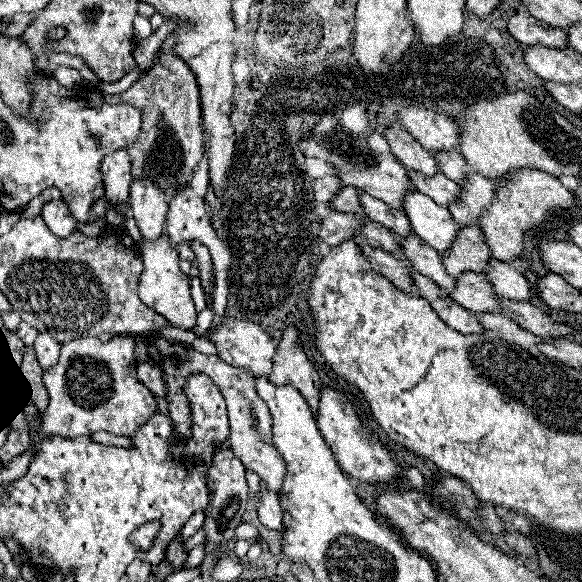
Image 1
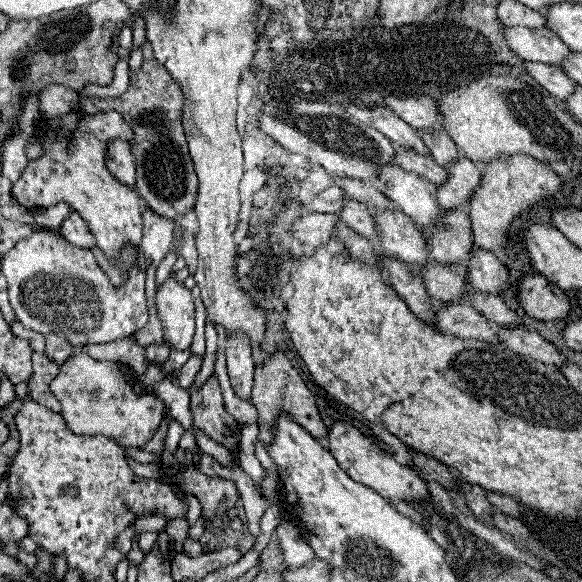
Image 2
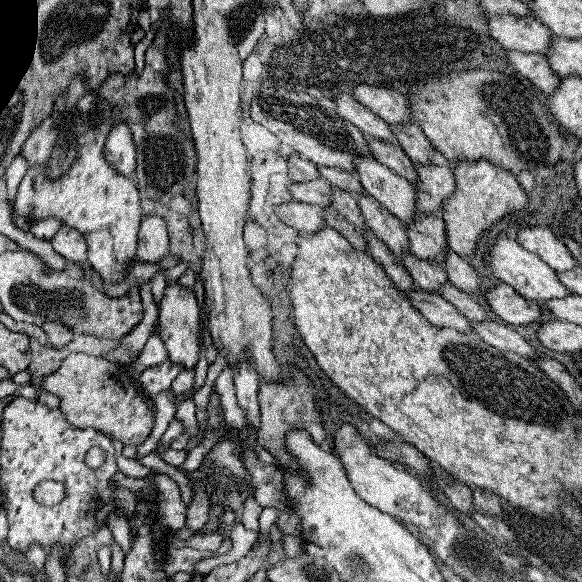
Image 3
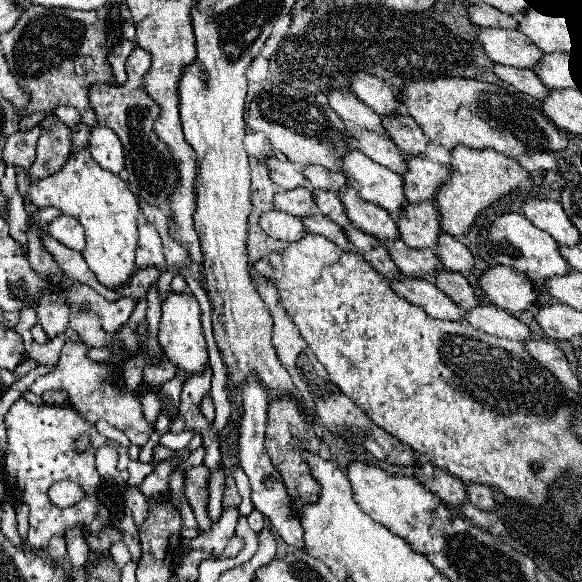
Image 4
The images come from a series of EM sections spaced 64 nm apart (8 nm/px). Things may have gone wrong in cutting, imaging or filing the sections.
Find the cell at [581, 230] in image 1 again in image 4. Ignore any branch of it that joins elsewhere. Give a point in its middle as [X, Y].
[547, 215]

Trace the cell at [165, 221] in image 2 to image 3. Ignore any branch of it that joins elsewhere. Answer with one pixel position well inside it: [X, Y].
[153, 243]

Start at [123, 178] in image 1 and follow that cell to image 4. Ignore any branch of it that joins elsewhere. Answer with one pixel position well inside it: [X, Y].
[106, 148]

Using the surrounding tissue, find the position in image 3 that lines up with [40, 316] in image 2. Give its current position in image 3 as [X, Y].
[35, 315]

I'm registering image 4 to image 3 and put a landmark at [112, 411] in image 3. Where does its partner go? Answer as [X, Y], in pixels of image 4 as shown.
[115, 409]

